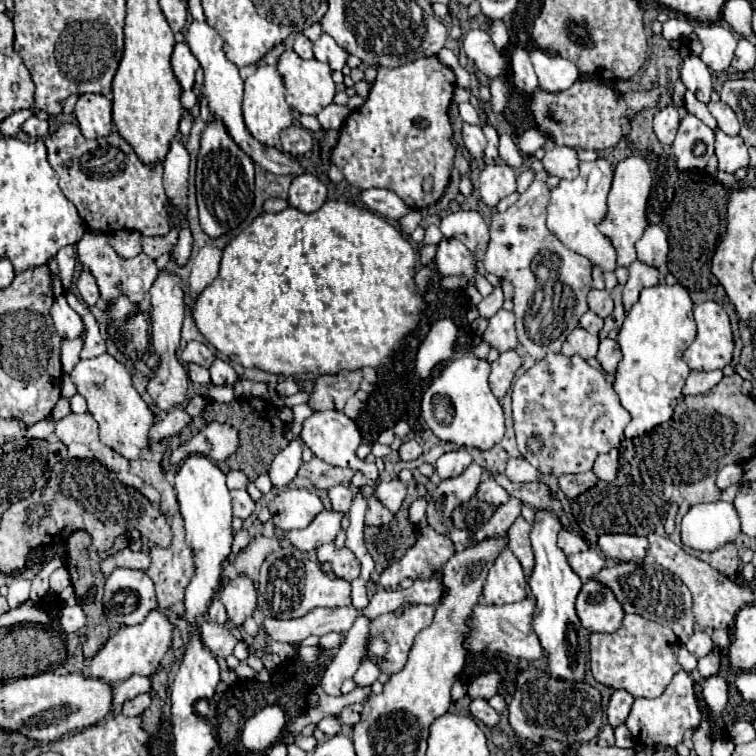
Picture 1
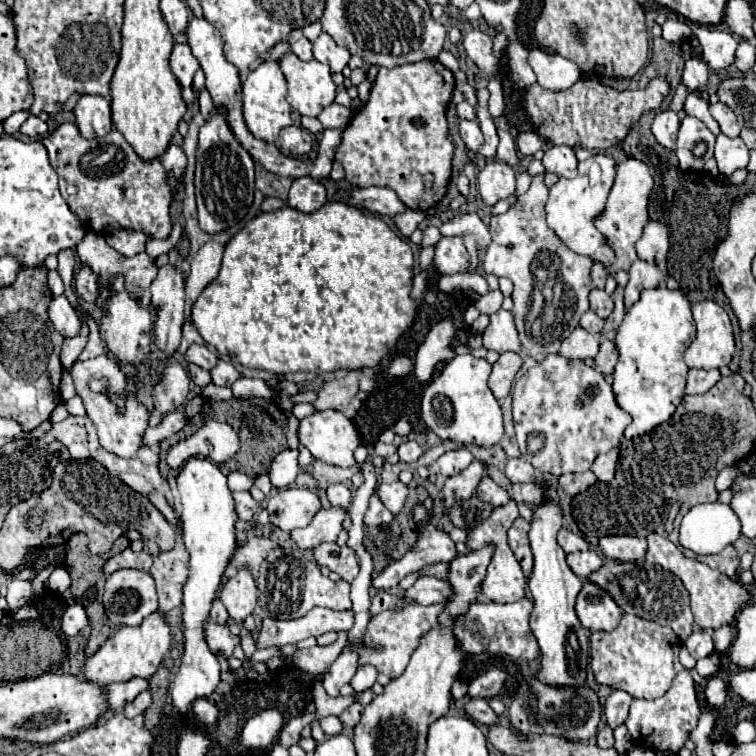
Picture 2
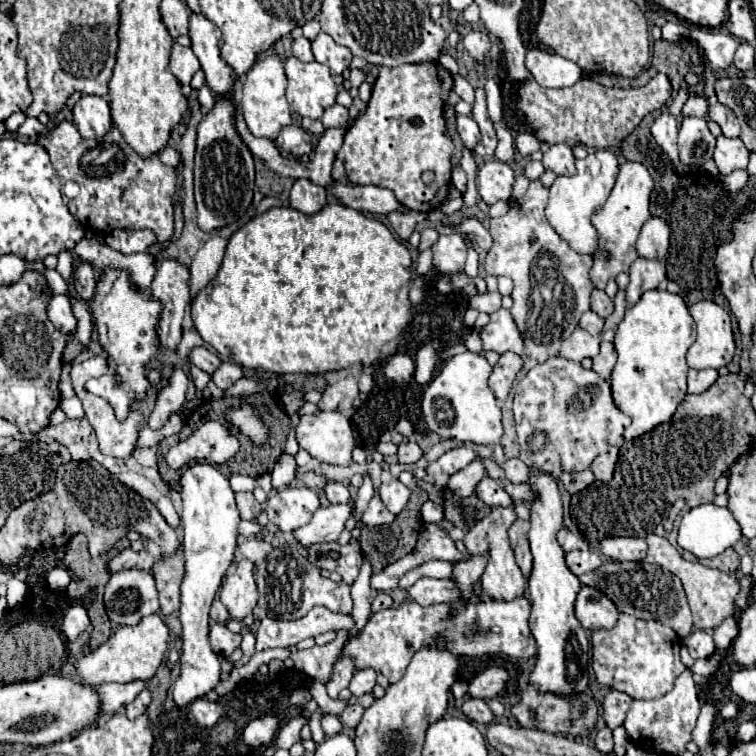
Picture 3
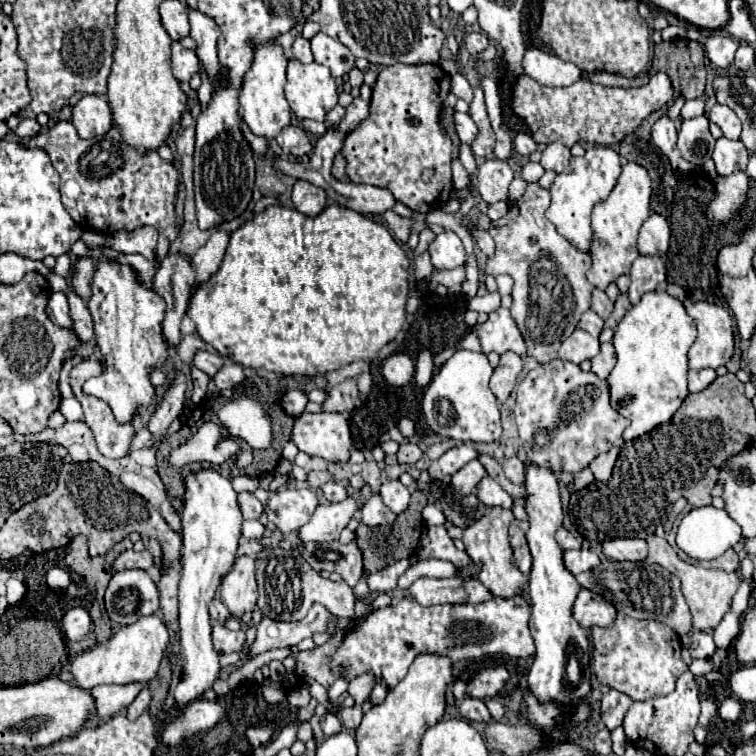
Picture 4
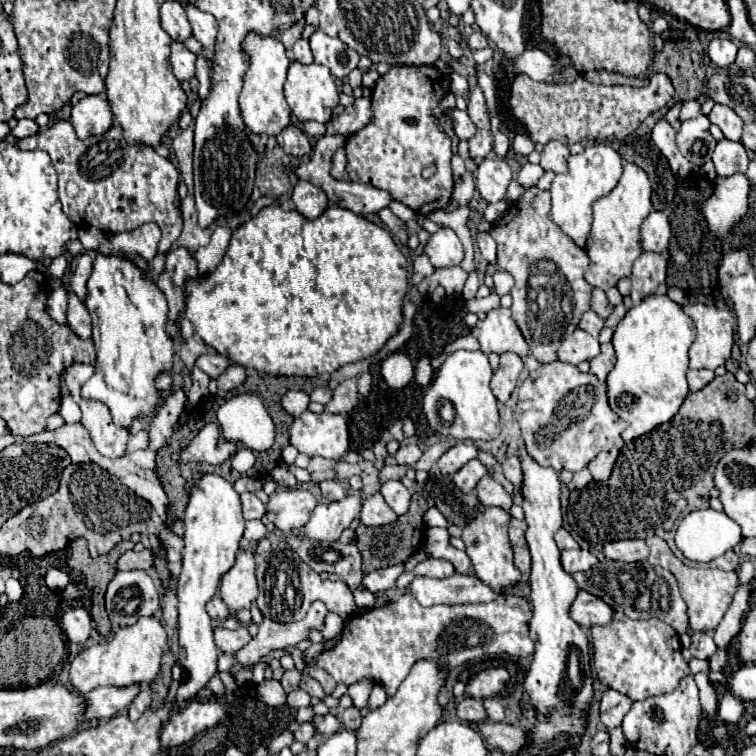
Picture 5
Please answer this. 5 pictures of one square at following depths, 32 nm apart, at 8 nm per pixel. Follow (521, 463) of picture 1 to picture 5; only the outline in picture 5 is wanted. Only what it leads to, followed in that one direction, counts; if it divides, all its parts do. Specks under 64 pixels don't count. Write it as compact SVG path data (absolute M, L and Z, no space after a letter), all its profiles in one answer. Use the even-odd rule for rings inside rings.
M510 456L502 462L502 468L504 468L504 476L514 484L514 486L520 486L524 476L522 476L522 464L520 464L520 458L518 456Z

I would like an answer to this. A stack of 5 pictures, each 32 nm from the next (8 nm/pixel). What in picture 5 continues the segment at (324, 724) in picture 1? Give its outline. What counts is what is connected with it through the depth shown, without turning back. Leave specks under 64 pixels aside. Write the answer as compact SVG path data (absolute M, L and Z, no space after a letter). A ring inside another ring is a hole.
M326 714L326 716L314 716L314 724L316 724L316 728L322 732L322 736L324 738L328 738L328 736L332 736L334 732L338 732L340 728L342 728L342 724L336 720L336 716L334 714Z

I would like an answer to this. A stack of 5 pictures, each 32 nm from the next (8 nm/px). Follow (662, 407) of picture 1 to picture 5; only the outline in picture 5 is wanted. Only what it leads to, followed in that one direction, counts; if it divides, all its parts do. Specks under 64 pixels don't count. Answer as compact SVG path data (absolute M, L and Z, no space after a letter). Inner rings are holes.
M650 294L646 296L638 306L630 308L626 316L620 320L620 324L614 330L614 350L616 350L616 366L608 374L608 402L612 410L628 422L628 430L622 432L624 442L630 442L642 434L648 434L656 426L668 422L688 396L688 382L686 382L686 370L688 370L688 348L692 340L696 338L696 328L690 320L690 316L684 314L682 306L670 300L666 294Z

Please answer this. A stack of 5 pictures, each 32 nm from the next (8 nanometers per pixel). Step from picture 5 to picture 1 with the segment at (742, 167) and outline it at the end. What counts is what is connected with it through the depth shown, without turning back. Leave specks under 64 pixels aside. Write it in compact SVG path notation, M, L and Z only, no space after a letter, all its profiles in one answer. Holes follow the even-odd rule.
M716 128L716 156L718 168L724 172L736 172L738 168L746 168L750 162L742 136L728 136L720 128Z

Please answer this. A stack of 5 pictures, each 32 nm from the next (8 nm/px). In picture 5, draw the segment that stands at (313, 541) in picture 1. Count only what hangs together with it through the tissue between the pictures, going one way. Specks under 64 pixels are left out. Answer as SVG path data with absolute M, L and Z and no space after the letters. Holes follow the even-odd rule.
M350 494L340 502L318 504L312 512L310 522L302 528L304 538L308 540L338 540L342 530L358 516L362 508L362 498Z

